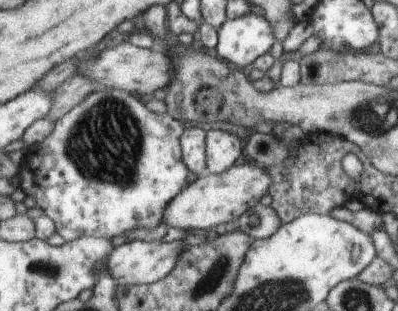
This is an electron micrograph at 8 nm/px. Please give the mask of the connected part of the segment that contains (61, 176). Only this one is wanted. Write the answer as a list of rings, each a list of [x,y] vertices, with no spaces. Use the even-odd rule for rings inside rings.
[[[122,89],[96,90],[90,96],[87,96],[82,104],[77,104],[70,112],[57,120],[53,131],[41,143],[29,150],[27,161],[29,172],[19,174],[19,187],[26,195],[30,195],[35,199],[37,206],[43,210],[44,214],[54,220],[57,233],[66,241],[78,240],[84,238],[84,236],[112,240],[116,236],[124,235],[124,232],[128,232],[128,230],[137,228],[151,230],[156,228],[163,220],[164,212],[168,210],[171,202],[189,187],[188,175],[190,175],[191,170],[188,168],[187,163],[184,162],[183,148],[181,147],[181,137],[184,130],[186,130],[184,124],[177,121],[169,113],[152,112],[145,104],[145,98]]]

